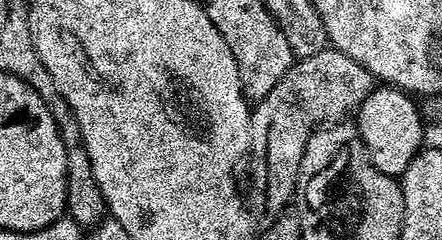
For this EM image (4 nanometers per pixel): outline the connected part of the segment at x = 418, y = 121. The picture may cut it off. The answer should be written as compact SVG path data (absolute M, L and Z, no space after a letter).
M390 85L376 86L375 90L365 97L365 101L357 108L357 126L363 142L367 159L381 173L402 176L404 169L419 154L423 143L424 120L421 118L420 104L410 94Z

